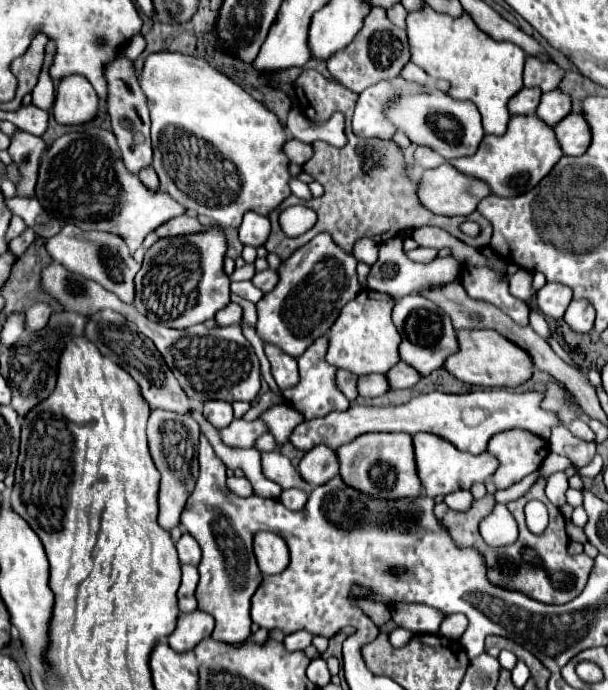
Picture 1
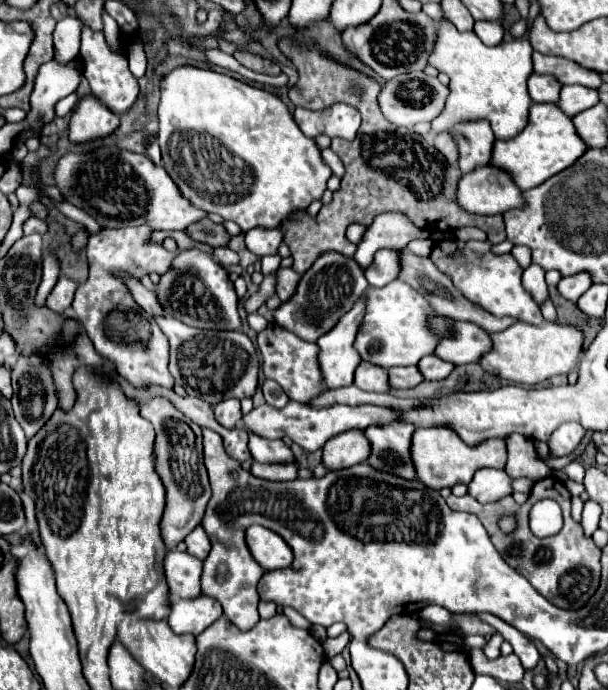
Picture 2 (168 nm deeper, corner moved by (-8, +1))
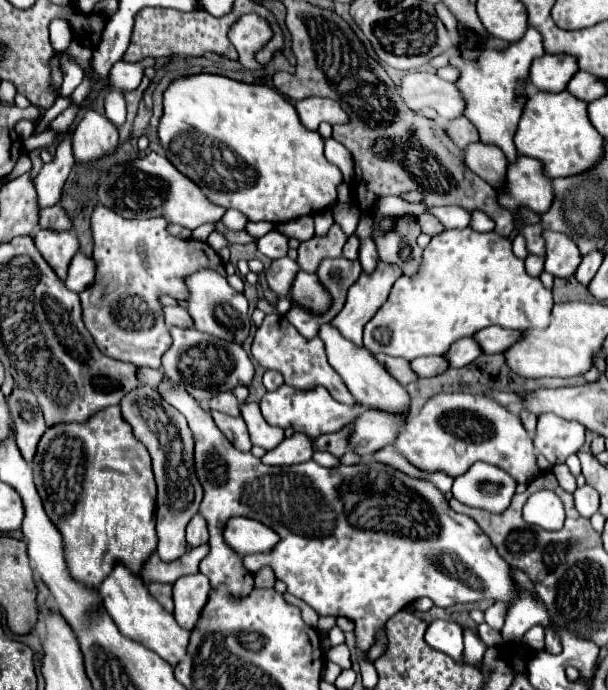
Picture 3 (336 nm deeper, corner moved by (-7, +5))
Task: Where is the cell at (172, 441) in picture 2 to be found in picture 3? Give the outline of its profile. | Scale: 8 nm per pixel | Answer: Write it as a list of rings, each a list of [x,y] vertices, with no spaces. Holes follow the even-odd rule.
[[[144,386],[136,392],[128,392],[120,402],[124,420],[132,426],[134,436],[148,448],[152,458],[152,470],[158,484],[156,500],[156,534],[158,534],[158,556],[162,560],[176,560],[186,552],[184,530],[204,498],[204,488],[194,470],[194,438],[182,414],[178,414],[158,390]]]

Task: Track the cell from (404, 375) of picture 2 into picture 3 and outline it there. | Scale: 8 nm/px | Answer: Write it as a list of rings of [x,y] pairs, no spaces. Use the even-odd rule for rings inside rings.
[[[424,356],[424,358],[416,358],[410,362],[412,370],[416,372],[418,378],[428,378],[428,376],[438,376],[440,372],[448,370],[448,364],[442,356]]]

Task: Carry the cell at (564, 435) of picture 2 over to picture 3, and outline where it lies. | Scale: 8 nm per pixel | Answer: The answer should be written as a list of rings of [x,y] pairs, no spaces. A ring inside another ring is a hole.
[[[544,414],[538,418],[534,446],[550,464],[562,464],[584,446],[584,432],[584,426],[576,424],[576,420]]]

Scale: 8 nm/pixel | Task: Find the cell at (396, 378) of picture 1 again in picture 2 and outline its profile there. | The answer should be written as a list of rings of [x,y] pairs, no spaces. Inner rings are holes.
[[[429,354],[419,362],[419,370],[425,376],[425,380],[443,380],[453,372],[453,368],[455,368],[453,364],[449,364],[447,360],[441,360],[435,354]]]

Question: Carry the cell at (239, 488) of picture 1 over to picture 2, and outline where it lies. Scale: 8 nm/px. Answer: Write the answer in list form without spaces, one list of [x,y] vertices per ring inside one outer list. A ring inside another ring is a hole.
[[[295,460],[293,464],[253,464],[251,472],[257,478],[265,478],[265,480],[295,480],[297,478],[297,470],[299,470],[299,462]]]

